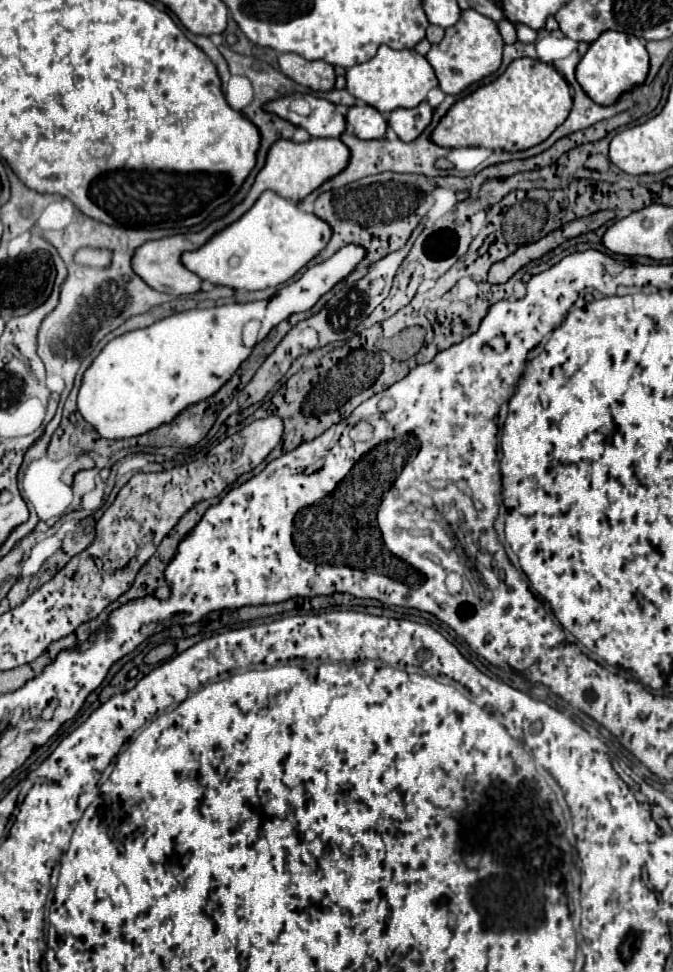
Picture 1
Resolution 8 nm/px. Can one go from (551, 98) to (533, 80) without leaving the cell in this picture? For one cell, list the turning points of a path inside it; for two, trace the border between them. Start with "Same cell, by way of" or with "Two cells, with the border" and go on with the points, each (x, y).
Same cell, by way of (549, 105), (543, 96)

